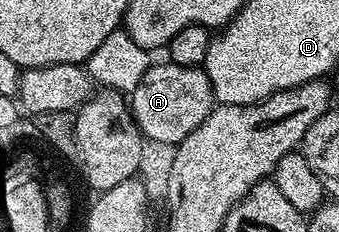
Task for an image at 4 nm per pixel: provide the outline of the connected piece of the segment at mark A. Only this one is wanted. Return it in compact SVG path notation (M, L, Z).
M169 61L155 62L144 73L144 81L129 96L130 111L143 136L154 143L176 145L192 133L216 106L213 87L202 67L185 67Z

